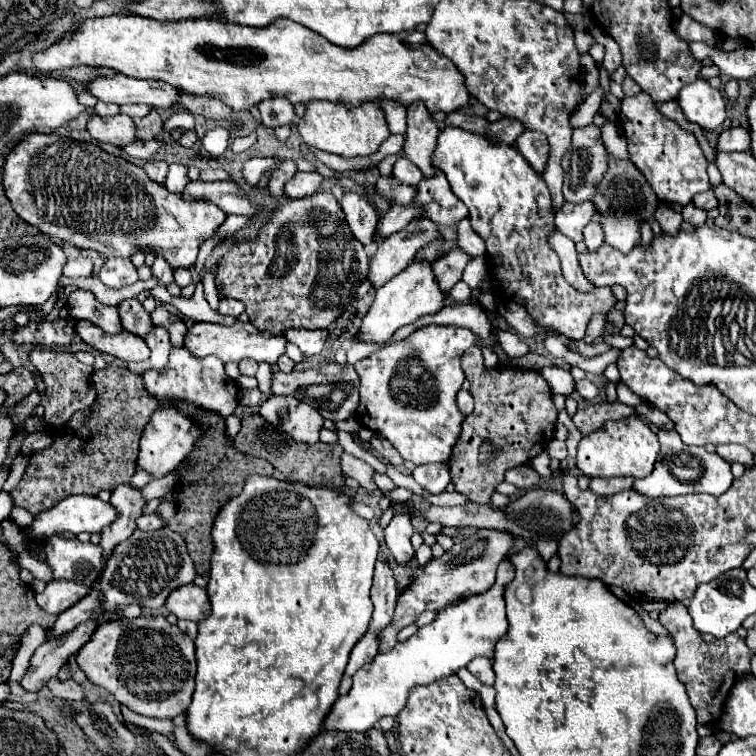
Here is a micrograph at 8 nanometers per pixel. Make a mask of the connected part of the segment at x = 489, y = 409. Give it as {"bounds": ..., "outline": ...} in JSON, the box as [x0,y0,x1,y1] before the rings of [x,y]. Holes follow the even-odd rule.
{"bounds":[451,348,557,504],"outline":[[[469,348],[469,352],[465,352],[463,368],[471,382],[469,392],[475,398],[475,410],[463,420],[461,436],[451,454],[451,482],[455,484],[455,490],[465,494],[471,502],[491,504],[489,498],[495,492],[495,486],[505,480],[505,472],[529,462],[553,440],[557,408],[553,406],[549,384],[537,370],[513,366],[485,370],[479,348]],[[483,442],[495,446],[495,454],[489,462],[479,462],[479,446]]]}

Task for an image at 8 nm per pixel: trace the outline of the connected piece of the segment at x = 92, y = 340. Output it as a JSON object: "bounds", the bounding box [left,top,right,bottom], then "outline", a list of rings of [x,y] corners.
{"bounds":[75,320,149,362],"outline":[[[77,320],[75,330],[89,346],[105,354],[117,356],[125,362],[141,362],[149,358],[149,348],[145,340],[127,330],[121,330],[119,334],[107,334],[99,326],[95,326],[91,320]]]}

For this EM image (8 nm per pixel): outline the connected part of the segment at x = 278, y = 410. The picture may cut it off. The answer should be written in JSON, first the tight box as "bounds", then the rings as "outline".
{"bounds":[259,396,323,444],"outline":[[[269,396],[259,414],[265,416],[269,424],[279,424],[293,440],[315,444],[319,442],[319,432],[323,428],[323,416],[309,404],[297,400],[295,396]]]}

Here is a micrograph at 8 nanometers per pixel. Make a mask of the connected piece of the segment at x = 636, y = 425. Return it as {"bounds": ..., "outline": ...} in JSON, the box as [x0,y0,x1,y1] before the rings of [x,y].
{"bounds":[577,416,659,478],"outline":[[[629,416],[627,420],[609,420],[597,432],[583,436],[577,452],[577,468],[591,478],[609,478],[609,476],[633,476],[645,478],[653,472],[657,460],[659,442],[657,434],[649,424],[639,416]]]}

